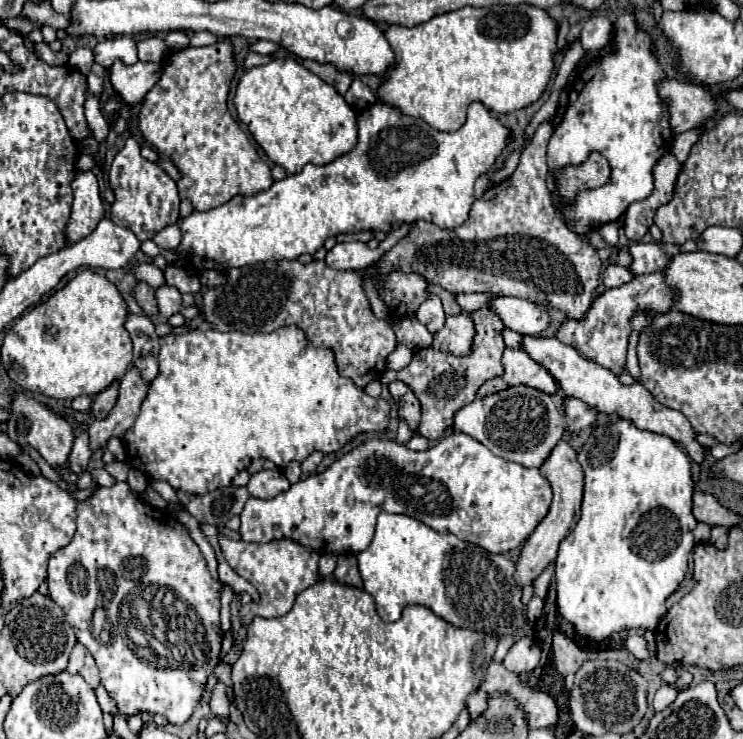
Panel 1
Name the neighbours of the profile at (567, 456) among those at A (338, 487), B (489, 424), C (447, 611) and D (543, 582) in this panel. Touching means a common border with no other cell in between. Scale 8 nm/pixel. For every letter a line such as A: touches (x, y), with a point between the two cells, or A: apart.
A: touches (547, 510)
B: touches (551, 452)
C: touches (514, 576)
D: touches (542, 571)

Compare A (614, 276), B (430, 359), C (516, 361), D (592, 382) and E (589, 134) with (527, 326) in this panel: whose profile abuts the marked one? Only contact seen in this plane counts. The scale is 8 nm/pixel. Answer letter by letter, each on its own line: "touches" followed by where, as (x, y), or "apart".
A: apart
B: touches (496, 315)
C: apart
D: touches (529, 334)
E: apart

